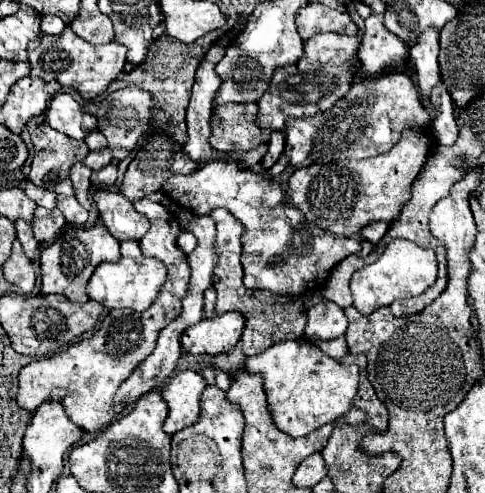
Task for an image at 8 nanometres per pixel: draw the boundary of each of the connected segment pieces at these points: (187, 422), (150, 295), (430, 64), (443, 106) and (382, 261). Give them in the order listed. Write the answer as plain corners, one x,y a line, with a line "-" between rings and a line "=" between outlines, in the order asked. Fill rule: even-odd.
183,370
171,376
169,382
161,388
161,396
169,406
169,416
163,424
163,430
167,434
195,424
195,420
199,418
199,396
203,388
203,376
193,370
=
129,240
129,242
121,242
119,262
115,264
105,262
105,264
99,264
99,268
95,268
87,286
87,294
91,300
107,308
131,308
135,312
143,312
153,304
159,288
165,282
165,276
167,276
165,266
155,258
145,258
139,250
139,244
=
427,28
427,32
421,34
419,42
411,46
411,60
415,62
417,70
417,86
427,100
431,100
431,94
435,92
435,86
441,80
437,58
439,58
439,32
435,28
=
447,90
441,92
441,98
439,98
439,114
435,116
433,120
433,136
437,138
439,144
453,144
457,140
457,122
453,118
453,100
449,96
=
395,238
391,240
383,254
359,268
351,278
351,292
353,292
353,304
361,314
371,314
375,308
389,306
395,300
413,298
423,294
431,284
437,280
437,258
431,248
423,248
411,240

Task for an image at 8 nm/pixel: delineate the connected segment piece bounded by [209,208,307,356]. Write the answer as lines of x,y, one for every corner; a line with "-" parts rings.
213,208
211,214
209,214
217,226
217,240
215,240
215,246
217,246
217,252
219,252
219,262
215,266
215,274
213,274
213,286
217,290
217,304
215,304
215,312
241,312
243,318
245,318
245,332
241,336
241,348
243,348
243,354
245,356
253,356
257,352
263,352
267,348
271,348
273,344
277,342
283,342
283,340
299,340
301,334
303,334
303,328
307,324
307,316
305,316
305,308
303,308
303,300
301,298
295,298
293,300
289,296
277,296
265,290
249,290
243,286
243,268
241,268
241,238
243,238
243,232
245,228
239,224
239,220
235,220
231,216
231,212
227,212
225,208

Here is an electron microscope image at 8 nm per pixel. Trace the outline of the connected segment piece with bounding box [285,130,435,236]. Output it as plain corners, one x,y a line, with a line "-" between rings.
405,130
401,140
385,154
365,160
335,160
325,166
313,164
295,170
289,178
285,200
289,206
301,210
309,222
325,232
333,230
337,236
351,236
375,220
393,222
399,218
401,206
411,198
411,184
433,150
435,144
425,132

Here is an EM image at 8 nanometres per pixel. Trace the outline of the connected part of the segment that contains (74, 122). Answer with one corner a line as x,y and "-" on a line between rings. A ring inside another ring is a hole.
59,92
47,110
47,124
71,138
83,140
89,130
97,126
93,114
83,112
81,104
67,92

